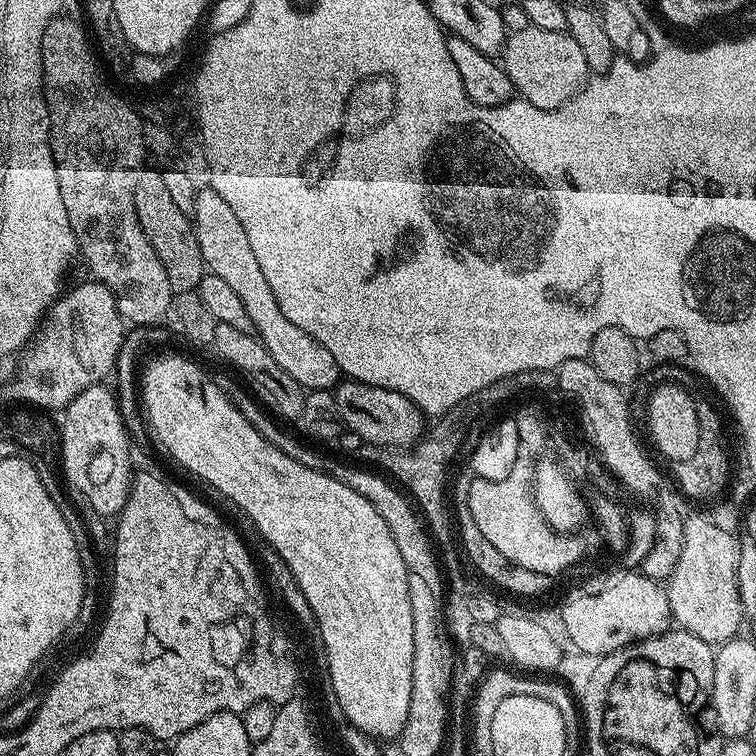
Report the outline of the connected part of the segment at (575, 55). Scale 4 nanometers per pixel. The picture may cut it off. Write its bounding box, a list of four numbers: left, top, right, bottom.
[502,26,590,108]

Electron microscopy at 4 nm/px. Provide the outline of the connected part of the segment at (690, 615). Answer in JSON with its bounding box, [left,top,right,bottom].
[666,521,746,646]

